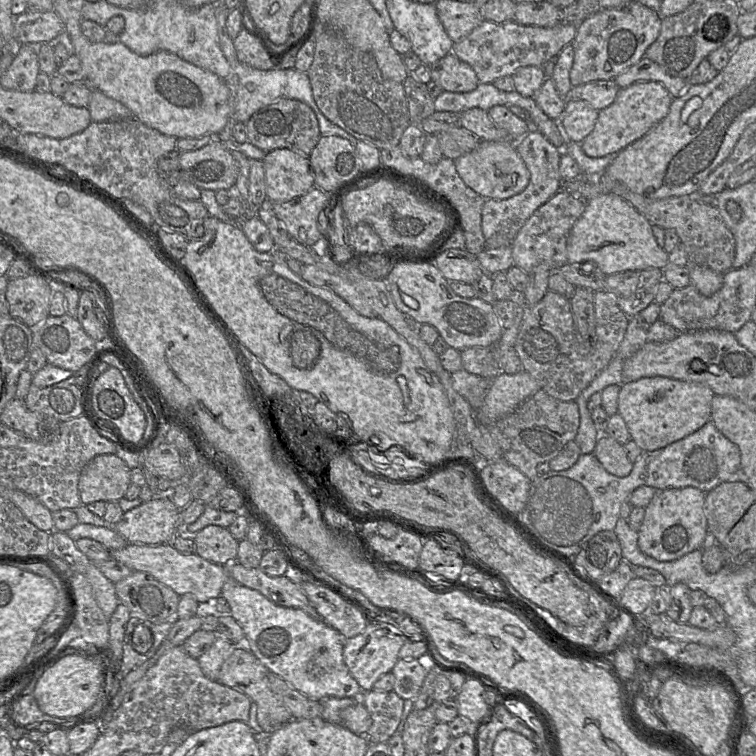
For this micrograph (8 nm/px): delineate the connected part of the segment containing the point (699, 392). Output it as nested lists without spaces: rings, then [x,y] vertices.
[[[654,376],[623,383],[618,396],[618,414],[625,421],[631,438],[643,451],[653,451],[678,441],[711,421],[713,391],[702,384]]]

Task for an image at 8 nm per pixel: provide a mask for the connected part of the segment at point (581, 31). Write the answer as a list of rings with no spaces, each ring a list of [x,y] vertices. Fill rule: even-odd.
[[[630,2],[618,8],[601,9],[585,19],[578,25],[572,43],[574,48],[574,60],[570,71],[572,86],[614,79],[639,62],[648,47],[658,38],[662,18],[659,12],[640,2]]]

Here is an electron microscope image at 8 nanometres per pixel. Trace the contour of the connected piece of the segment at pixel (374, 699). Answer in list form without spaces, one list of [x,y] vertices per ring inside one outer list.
[[[394,690],[363,691],[361,702],[368,710],[372,724],[366,733],[369,743],[387,743],[395,733],[404,710],[404,699]]]

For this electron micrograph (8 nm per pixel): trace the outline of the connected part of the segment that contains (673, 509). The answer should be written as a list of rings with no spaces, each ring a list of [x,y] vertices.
[[[694,487],[656,490],[645,507],[638,530],[640,550],[658,560],[672,561],[702,547],[709,541],[707,519],[704,513],[705,492]]]

